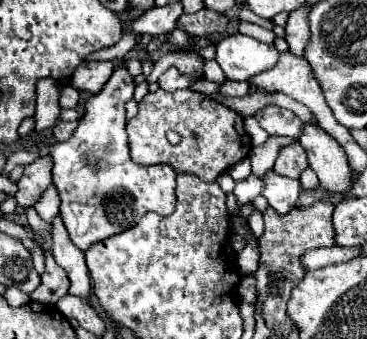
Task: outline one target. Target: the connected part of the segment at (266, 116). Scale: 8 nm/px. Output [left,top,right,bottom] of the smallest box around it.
[256,106,300,140]

